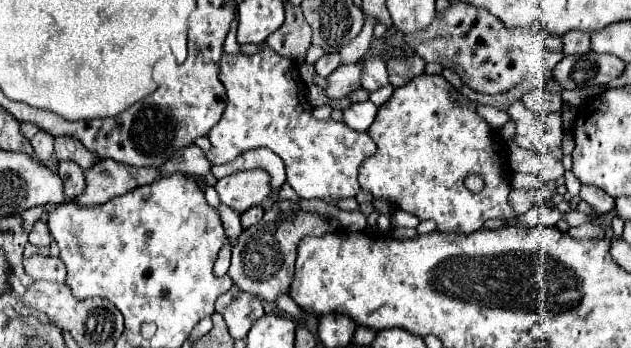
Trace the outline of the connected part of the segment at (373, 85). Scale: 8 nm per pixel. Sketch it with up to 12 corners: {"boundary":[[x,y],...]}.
{"boundary":[[381,57],[361,59],[361,85],[369,93],[389,85]]}

